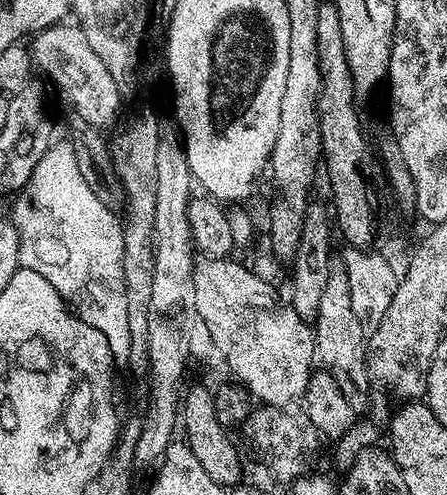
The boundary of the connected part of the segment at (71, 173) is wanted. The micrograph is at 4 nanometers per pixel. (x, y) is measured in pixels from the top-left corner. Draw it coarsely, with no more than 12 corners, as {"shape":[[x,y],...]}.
{"shape":[[43,155],[22,267],[129,358],[123,230],[77,170]]}

